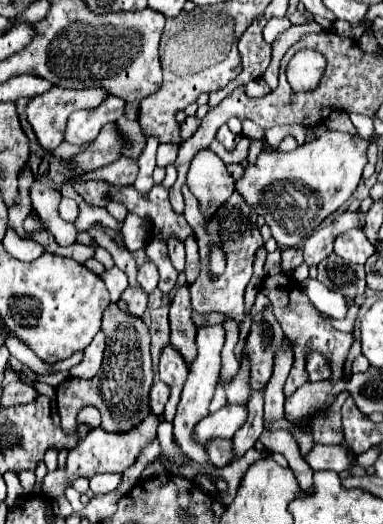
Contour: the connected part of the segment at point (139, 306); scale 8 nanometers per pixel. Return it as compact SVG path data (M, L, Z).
M126 287L126 291L120 297L126 305L128 305L128 313L142 317L142 313L146 311L146 301L148 301L148 293L144 293L144 289L132 289Z

